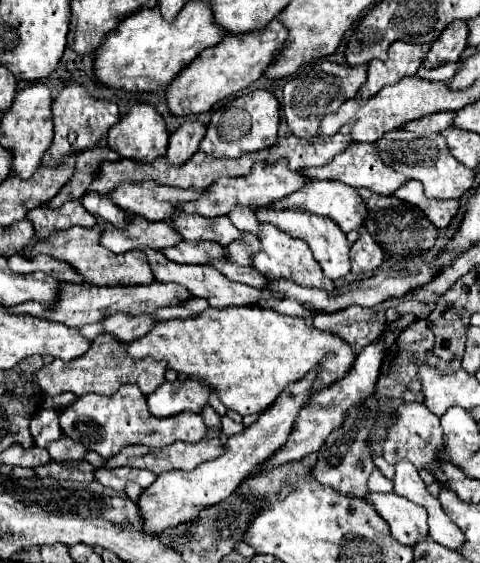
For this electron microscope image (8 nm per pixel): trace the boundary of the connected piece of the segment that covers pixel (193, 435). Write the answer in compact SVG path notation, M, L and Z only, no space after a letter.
M122 386L112 396L84 394L72 406L60 414L60 428L66 436L76 442L82 442L90 450L98 452L104 458L112 458L126 446L146 444L148 448L164 448L178 440L182 442L200 442L206 436L206 426L200 414L182 412L170 418L156 418L146 406L146 396L138 386Z

